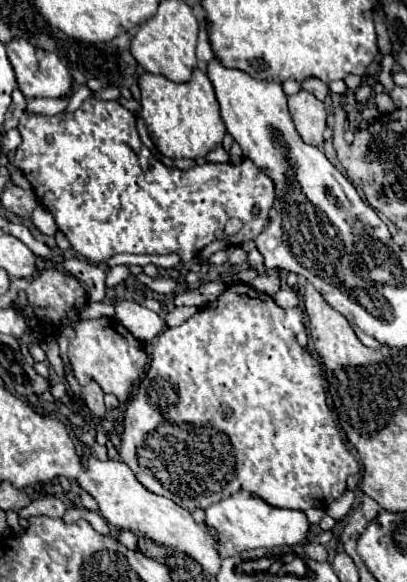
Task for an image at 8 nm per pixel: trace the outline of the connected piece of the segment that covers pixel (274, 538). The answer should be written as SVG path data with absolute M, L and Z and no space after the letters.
M238 492L206 508L206 526L214 530L216 550L220 552L220 558L228 558L228 556L236 556L244 550L254 550L254 548L300 544L304 542L308 534L310 522L306 514L300 510L272 508L264 500L248 492Z

